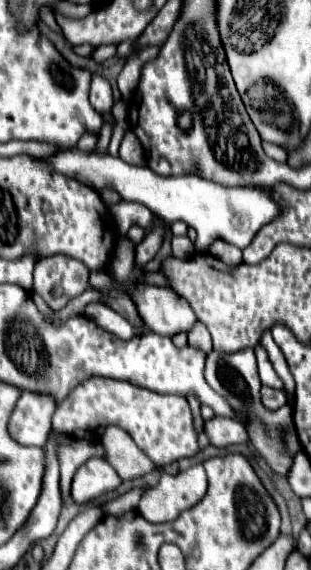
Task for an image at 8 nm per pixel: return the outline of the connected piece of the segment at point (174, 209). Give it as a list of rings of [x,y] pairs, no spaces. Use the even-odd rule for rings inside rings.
[[[60,151],[60,153],[44,157],[42,163],[48,167],[50,173],[74,177],[78,181],[84,181],[84,185],[90,185],[96,191],[104,187],[112,187],[122,195],[124,201],[138,201],[146,205],[154,215],[158,215],[166,223],[172,223],[178,219],[188,223],[198,233],[196,251],[208,249],[210,243],[216,239],[224,239],[244,249],[252,241],[254,233],[280,213],[280,207],[272,201],[268,189],[264,191],[258,187],[224,187],[224,185],[200,179],[196,175],[160,177],[148,167],[128,165],[122,159],[110,157],[110,155],[100,157],[96,153],[82,155],[80,151]]]

